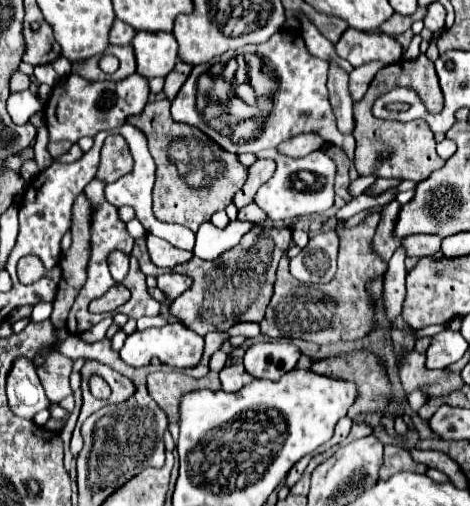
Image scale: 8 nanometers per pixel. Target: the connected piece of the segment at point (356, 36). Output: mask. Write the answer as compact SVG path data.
M348 28L336 44L336 54L348 60L354 68L358 68L374 60L380 60L384 64L394 64L402 58L404 50L394 38L386 34Z

